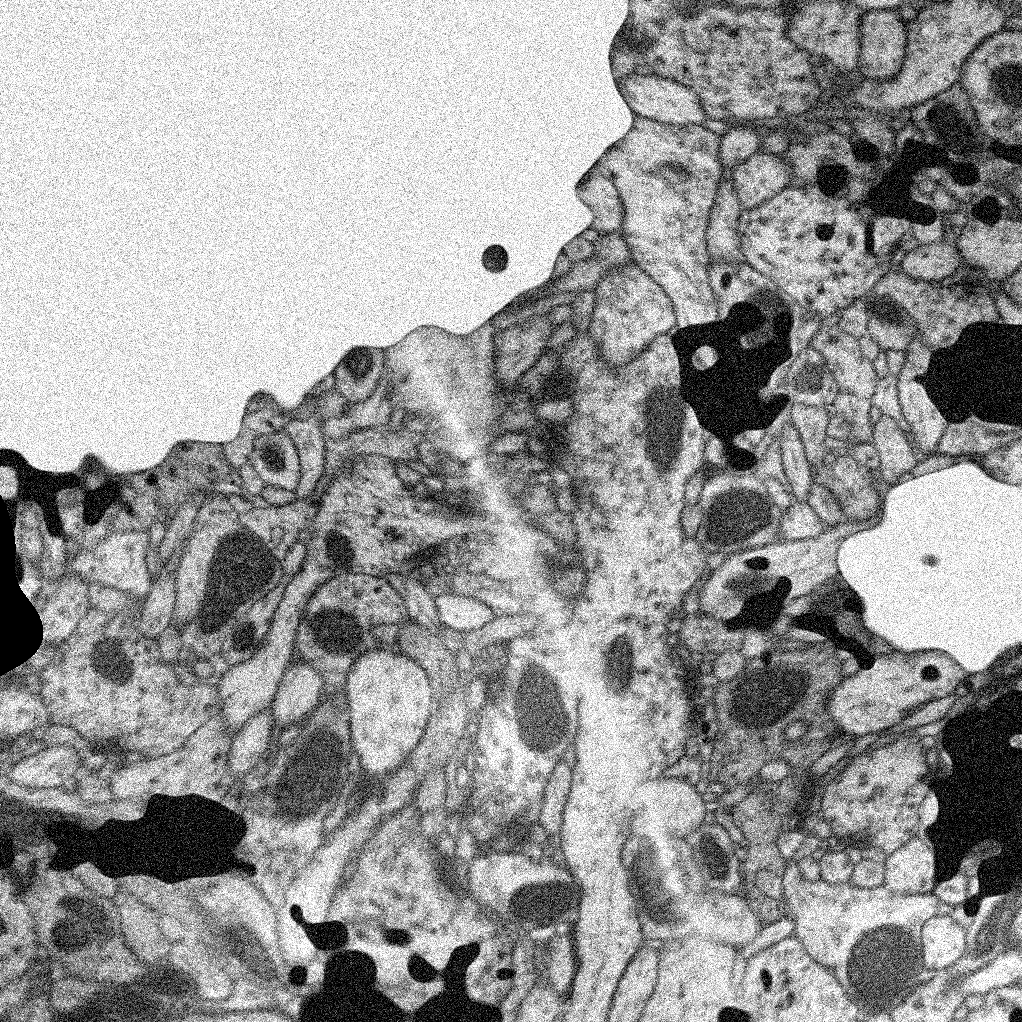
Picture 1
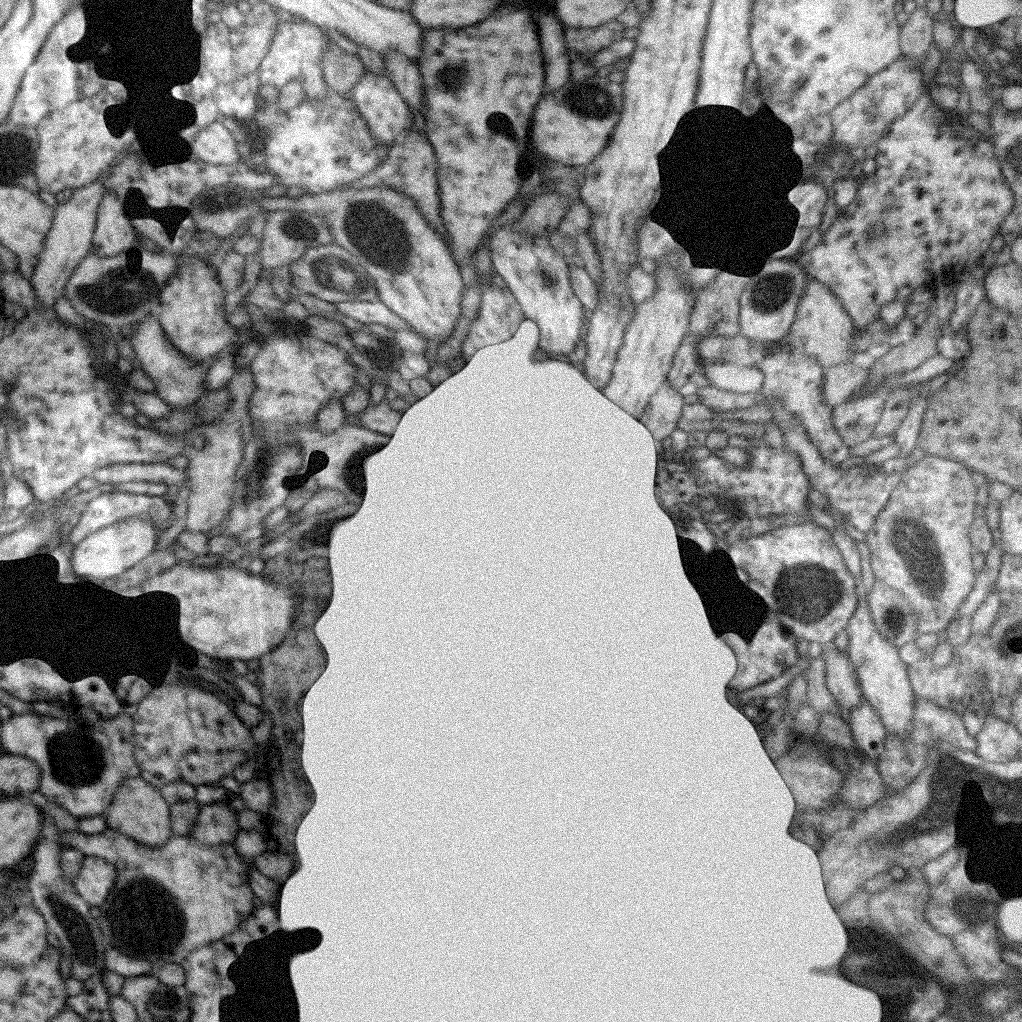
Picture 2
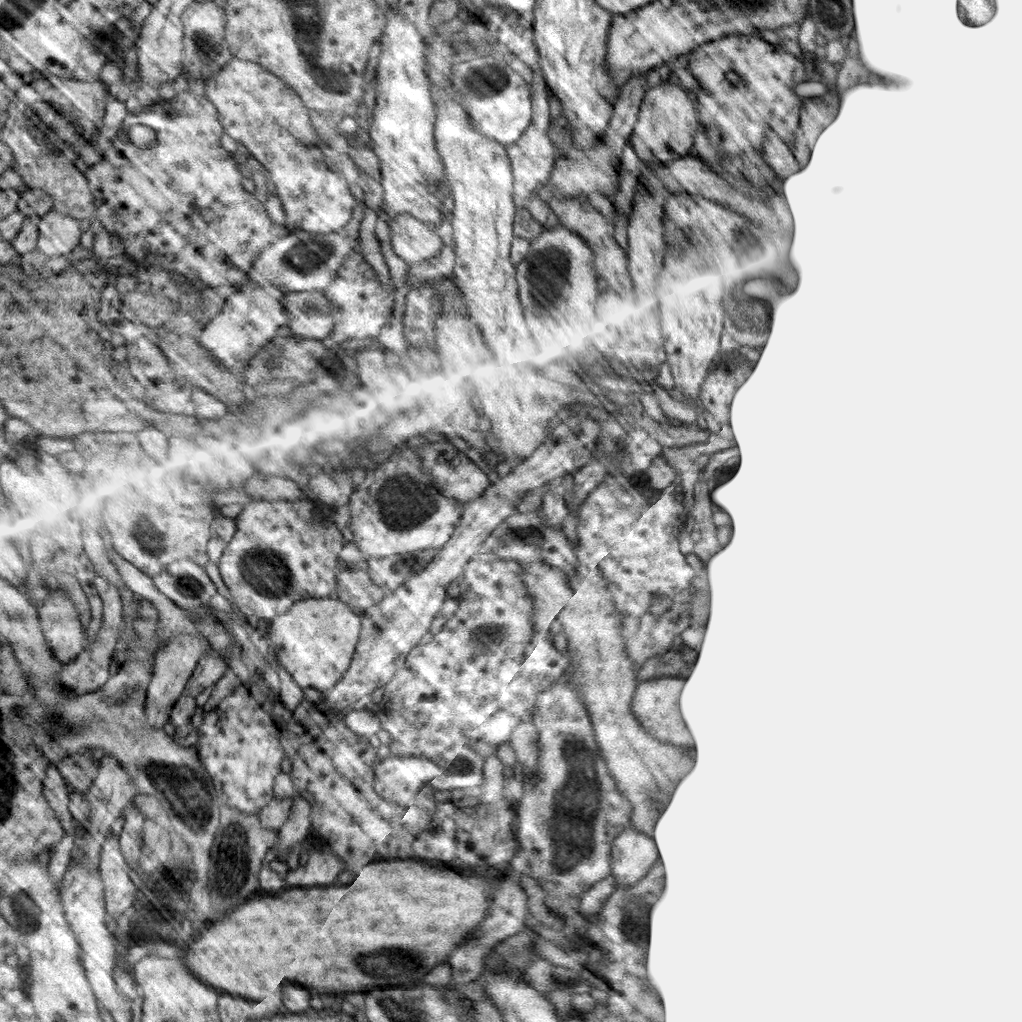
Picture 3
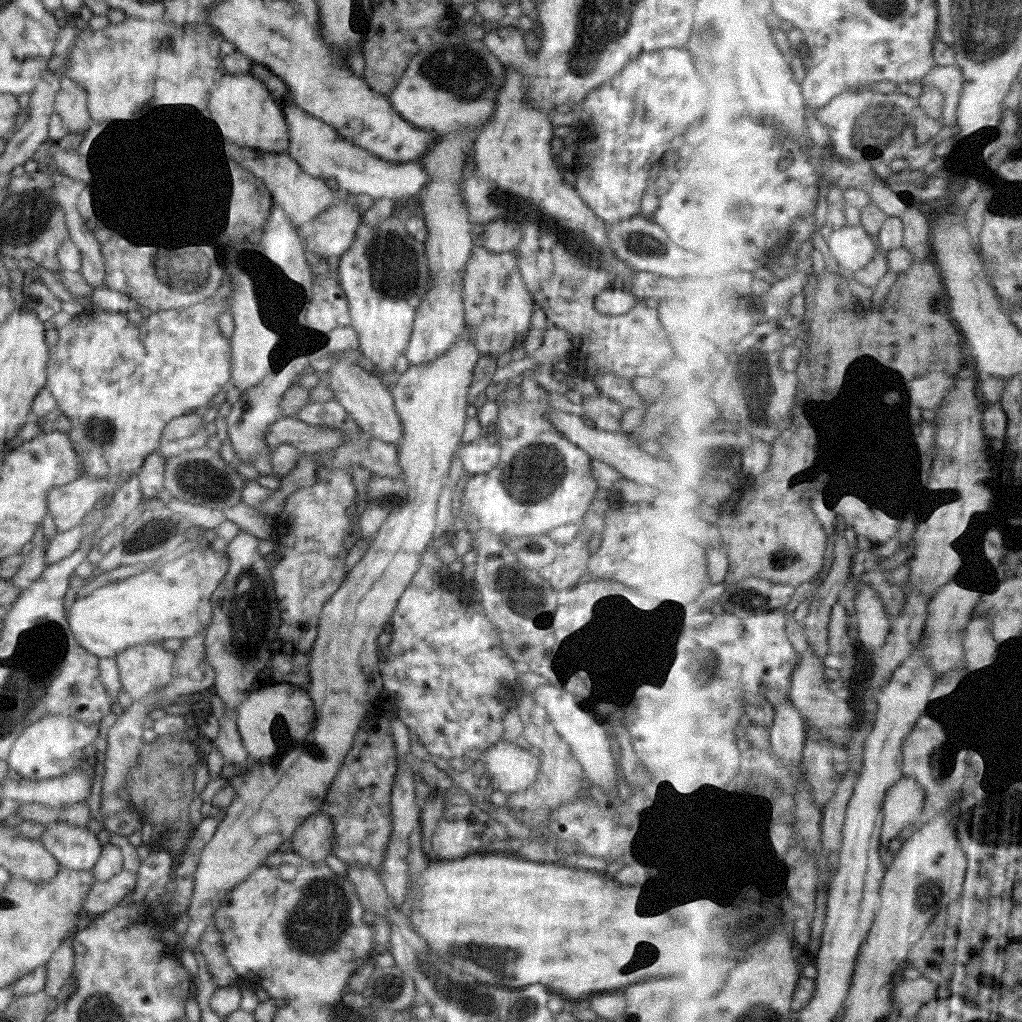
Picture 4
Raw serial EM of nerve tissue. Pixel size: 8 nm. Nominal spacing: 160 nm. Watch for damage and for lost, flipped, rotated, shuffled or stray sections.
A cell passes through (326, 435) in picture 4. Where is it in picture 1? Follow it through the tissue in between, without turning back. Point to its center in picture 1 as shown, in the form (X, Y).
(797, 522)

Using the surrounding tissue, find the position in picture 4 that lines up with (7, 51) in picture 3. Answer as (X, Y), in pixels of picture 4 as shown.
(910, 57)

